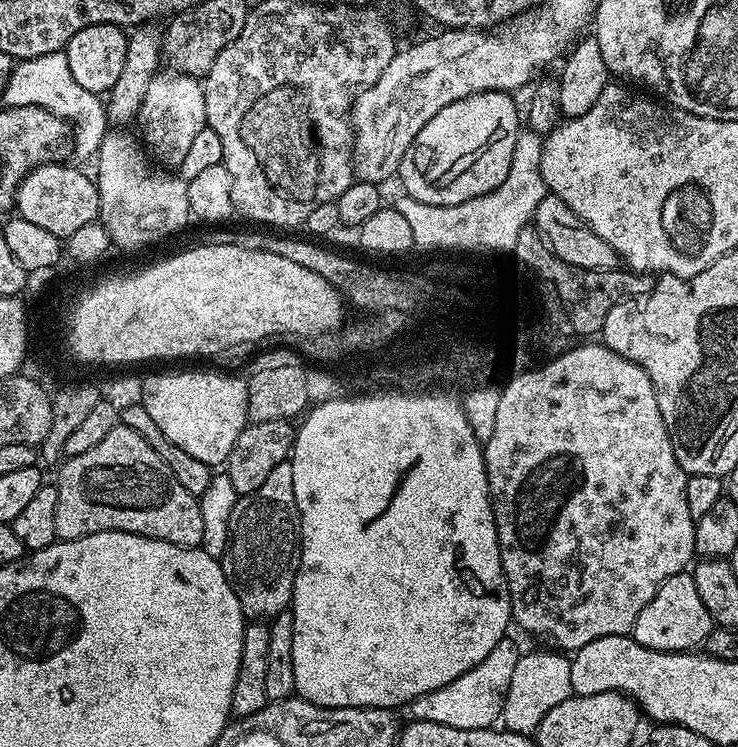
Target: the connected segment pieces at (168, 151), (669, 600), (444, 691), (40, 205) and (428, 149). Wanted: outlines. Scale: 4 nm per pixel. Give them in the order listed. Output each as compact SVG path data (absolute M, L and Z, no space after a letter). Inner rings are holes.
M157 71L146 86L146 94L142 98L134 124L135 127L140 127L139 139L152 160L168 170L179 169L182 158L186 158L188 147L198 135L198 130L206 127L203 83L185 72Z
M685 570L666 578L666 582L658 586L654 598L642 606L642 614L638 614L630 635L635 643L646 646L649 652L687 652L699 649L713 627L710 610L706 610L698 595L691 571Z
M511 638L499 640L494 650L490 650L490 654L486 654L486 658L482 658L474 670L466 670L462 678L454 678L454 682L446 682L446 686L438 686L438 690L430 690L413 700L410 705L411 719L442 722L442 726L454 726L458 730L493 727L501 719L503 702L510 689L510 678L521 655L521 649L516 649Z
M53 162L31 169L17 188L14 201L17 213L24 220L66 240L81 226L93 223L100 215L95 179L72 166Z
M479 92L438 110L438 114L434 114L434 118L430 118L430 122L422 126L418 138L410 142L410 150L406 150L402 158L398 180L404 183L403 191L418 202L434 206L454 206L502 186L510 170L516 138L522 131L522 112L521 109L520 112L516 109L512 99L507 92Z

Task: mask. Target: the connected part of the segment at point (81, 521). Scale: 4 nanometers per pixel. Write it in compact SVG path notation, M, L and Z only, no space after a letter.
M117 423L98 446L86 454L69 456L59 465L60 477L54 480L58 490L58 514L54 514L57 540L77 540L99 532L129 532L155 540L165 540L183 548L198 548L204 543L200 501L169 470L168 463L134 430Z

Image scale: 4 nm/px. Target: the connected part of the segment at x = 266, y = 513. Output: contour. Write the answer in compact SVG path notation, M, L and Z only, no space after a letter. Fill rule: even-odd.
M291 463L274 466L258 490L237 499L230 514L228 545L219 562L245 617L260 622L291 605L294 578L300 565L300 515L294 498Z

